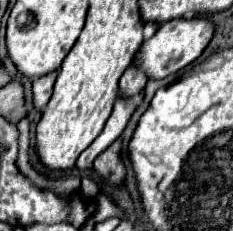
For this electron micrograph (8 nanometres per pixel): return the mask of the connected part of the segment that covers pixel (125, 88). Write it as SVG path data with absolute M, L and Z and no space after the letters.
M126 69L124 71L124 75L120 77L120 89L118 89L118 93L120 93L120 97L134 97L134 95L138 95L142 89L144 89L144 85L146 85L146 77L144 77L144 73L136 73L136 69Z

